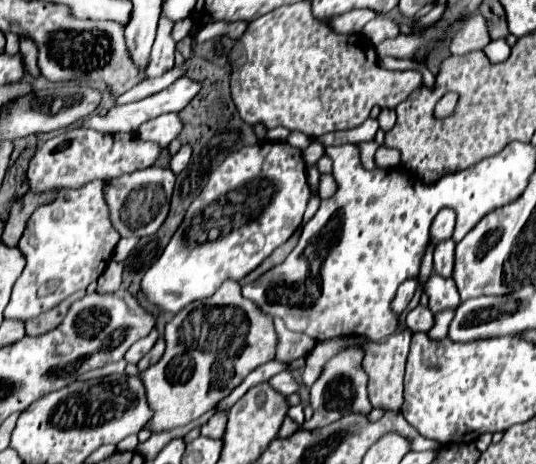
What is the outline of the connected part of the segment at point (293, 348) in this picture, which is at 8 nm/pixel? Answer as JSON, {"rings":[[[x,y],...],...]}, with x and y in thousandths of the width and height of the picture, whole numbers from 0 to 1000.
{"rings":[[[511,688],[511,705],[515,705],[515,722],[519,722],[519,748],[515,748],[511,774],[530,787],[545,782],[556,769],[575,765],[590,748],[590,735],[582,726],[537,713],[526,696],[526,688]]]}

